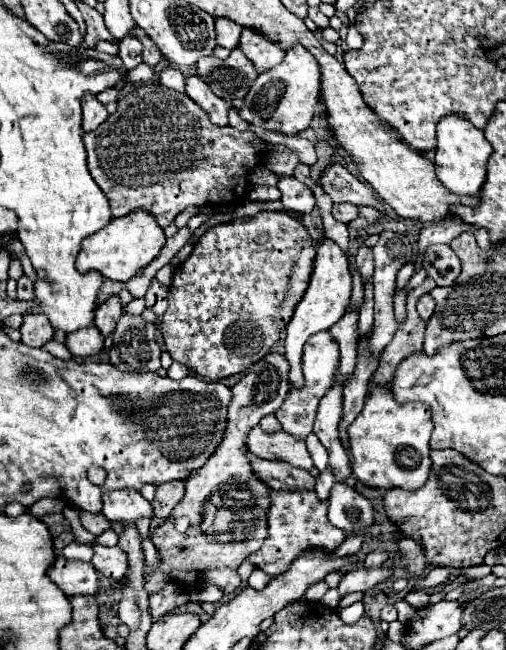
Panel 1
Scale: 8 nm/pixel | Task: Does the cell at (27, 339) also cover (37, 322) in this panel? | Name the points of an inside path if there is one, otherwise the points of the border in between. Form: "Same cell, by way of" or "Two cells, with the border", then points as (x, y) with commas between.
Same cell, by way of (25, 332)

